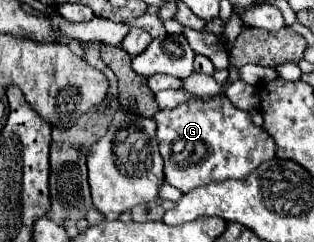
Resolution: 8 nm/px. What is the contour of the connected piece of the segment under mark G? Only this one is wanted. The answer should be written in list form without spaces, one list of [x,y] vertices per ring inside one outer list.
[[[225,95],[189,99],[173,109],[161,109],[153,119],[157,123],[159,153],[165,161],[165,181],[183,193],[211,181],[243,179],[275,155],[273,137],[255,127],[249,113],[237,109]]]

